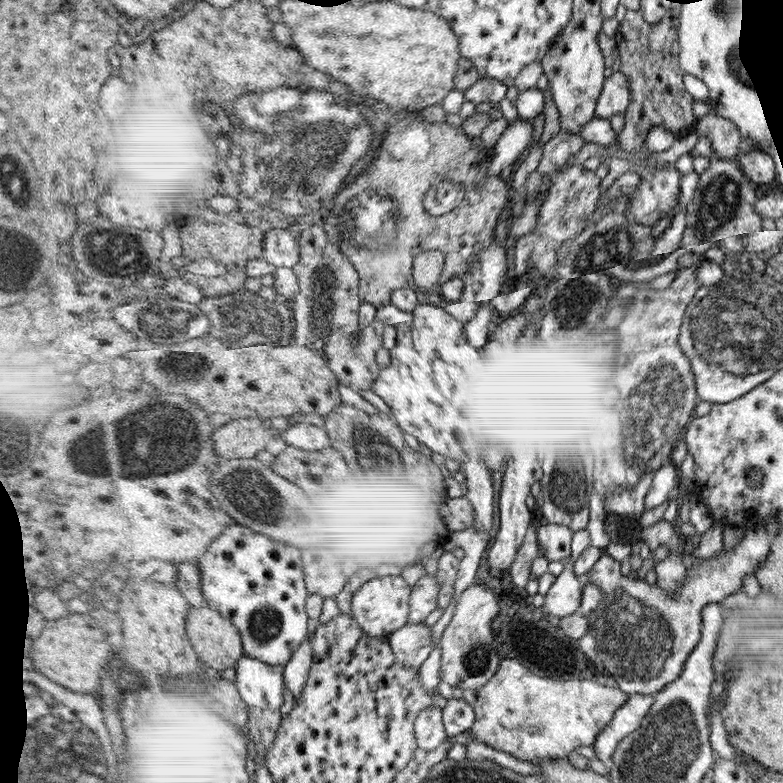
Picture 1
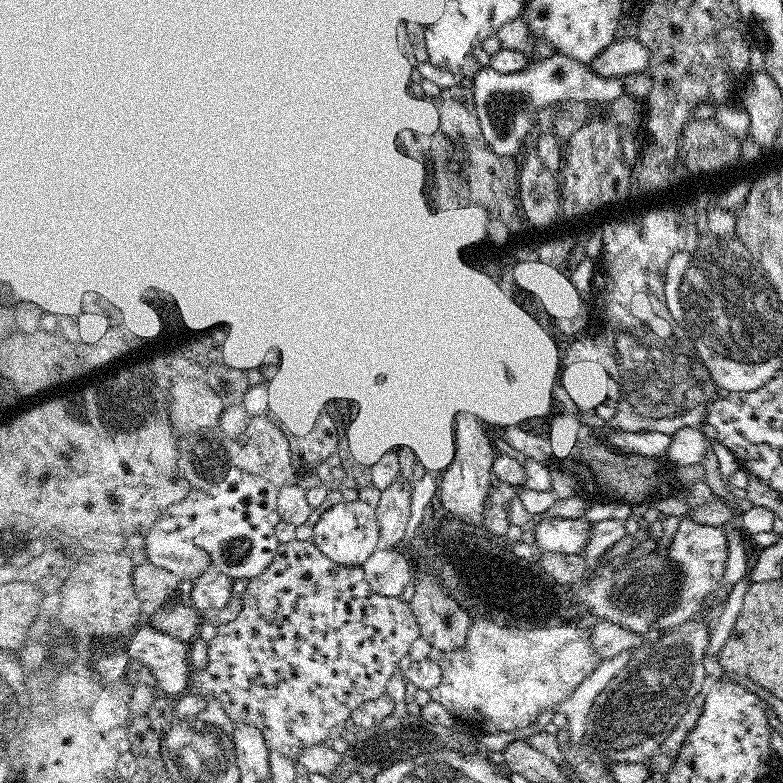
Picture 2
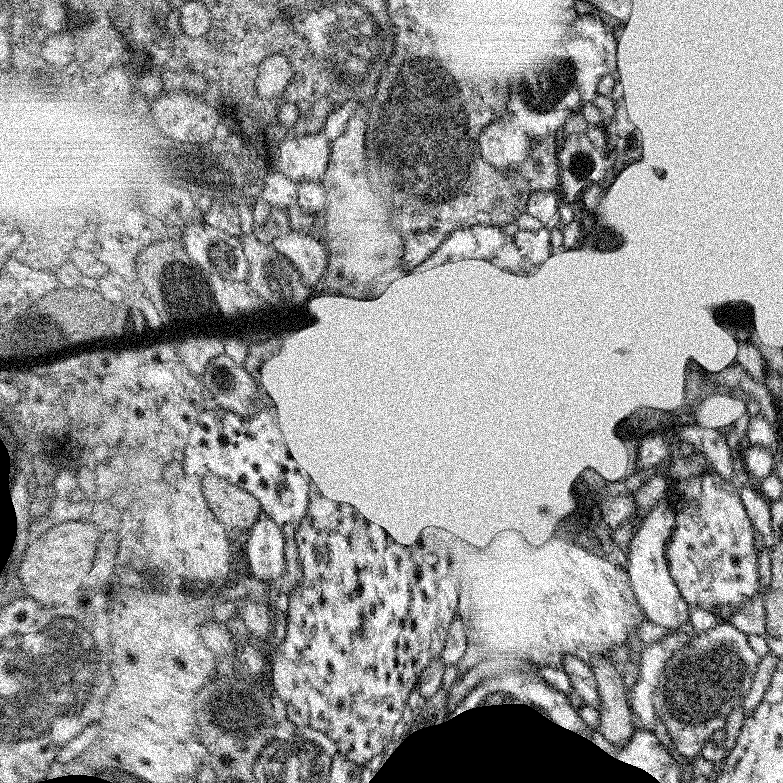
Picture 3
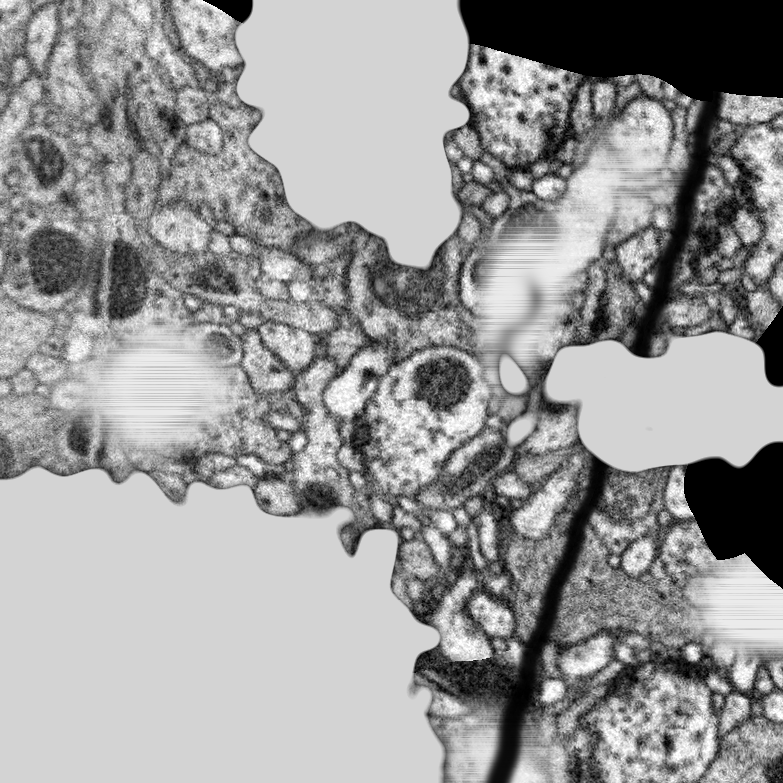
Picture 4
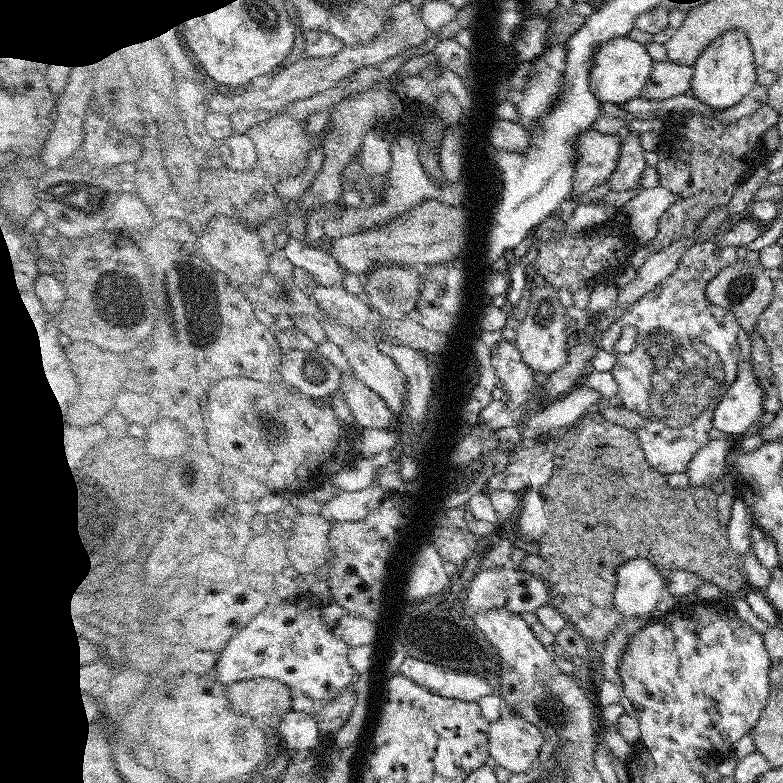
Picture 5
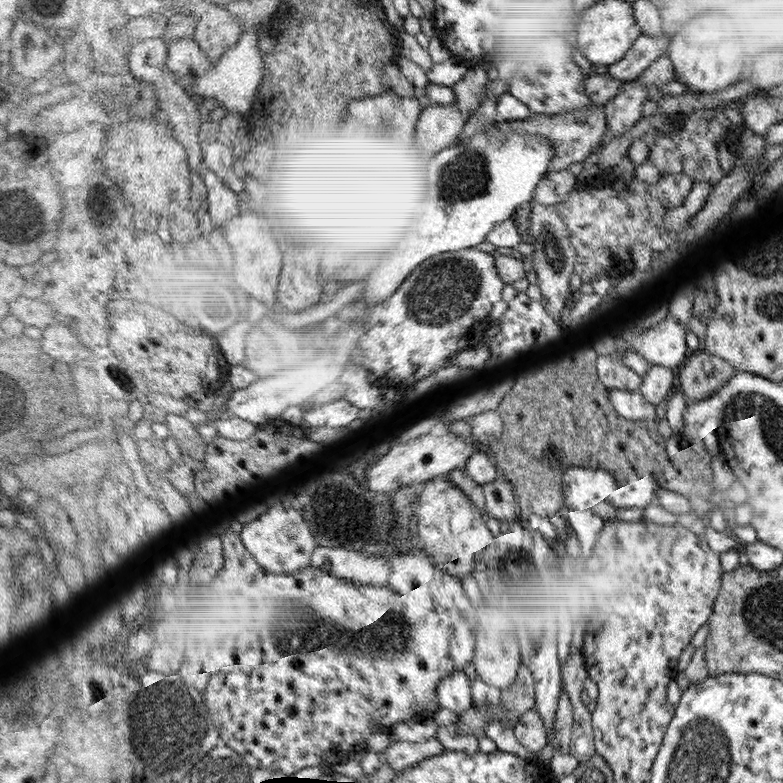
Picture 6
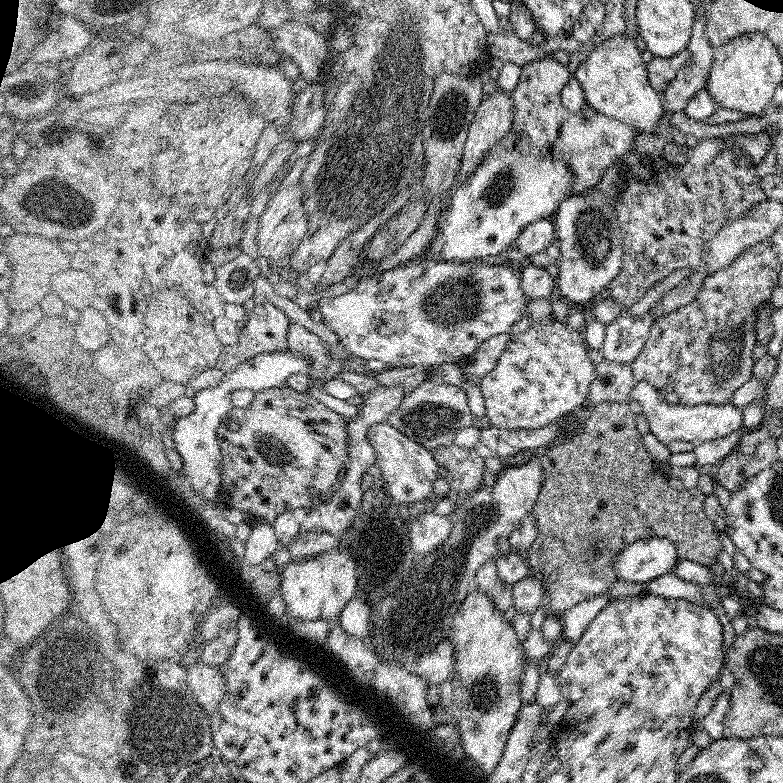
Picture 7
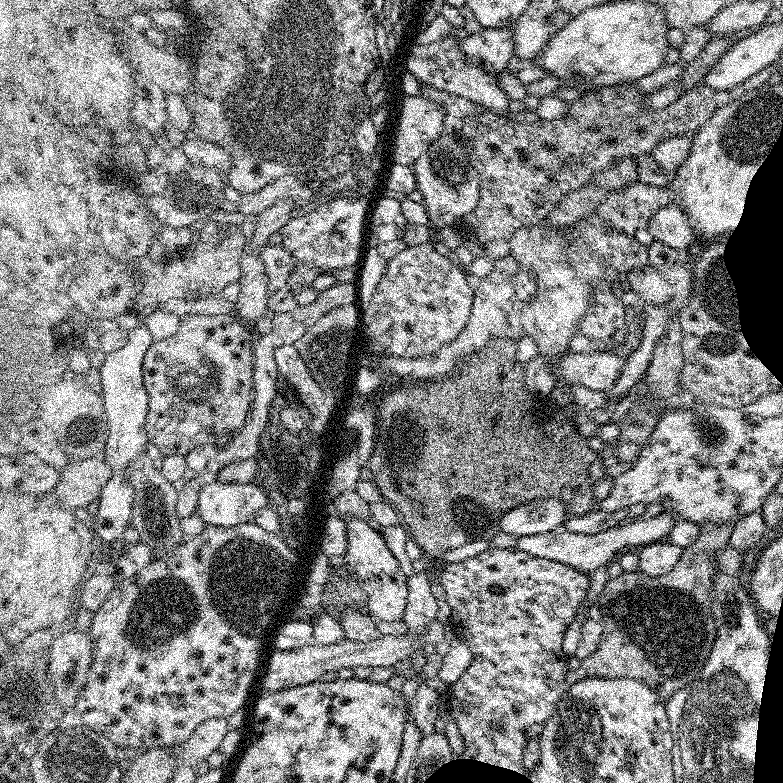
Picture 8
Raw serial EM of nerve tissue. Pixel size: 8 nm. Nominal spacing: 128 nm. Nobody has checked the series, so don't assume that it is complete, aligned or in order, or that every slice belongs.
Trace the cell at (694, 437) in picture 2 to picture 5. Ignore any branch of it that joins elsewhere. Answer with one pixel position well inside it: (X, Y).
(707, 467)

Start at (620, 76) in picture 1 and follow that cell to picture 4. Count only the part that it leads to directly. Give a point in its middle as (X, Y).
(635, 211)

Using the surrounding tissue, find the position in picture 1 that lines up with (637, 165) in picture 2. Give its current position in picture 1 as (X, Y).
(605, 186)

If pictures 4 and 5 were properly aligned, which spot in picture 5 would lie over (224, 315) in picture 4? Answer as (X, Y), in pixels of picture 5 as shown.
(304, 334)

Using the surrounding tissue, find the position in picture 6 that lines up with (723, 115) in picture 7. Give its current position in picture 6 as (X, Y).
(680, 114)

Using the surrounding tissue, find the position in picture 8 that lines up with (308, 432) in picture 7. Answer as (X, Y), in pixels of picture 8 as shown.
(226, 361)

